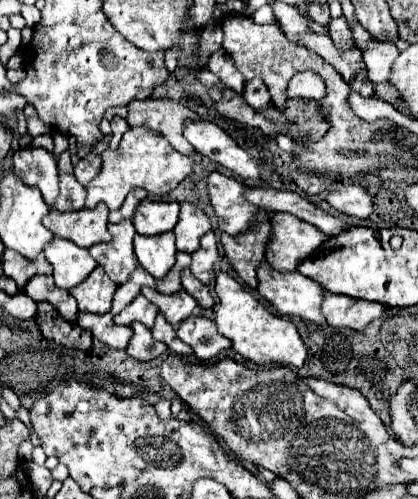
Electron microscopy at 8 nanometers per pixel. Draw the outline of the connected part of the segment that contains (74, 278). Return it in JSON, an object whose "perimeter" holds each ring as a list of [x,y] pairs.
{"perimeter":[[[56,236],[46,244],[44,254],[54,266],[54,280],[58,288],[66,290],[78,286],[98,266],[86,248],[80,248],[74,242]]]}

